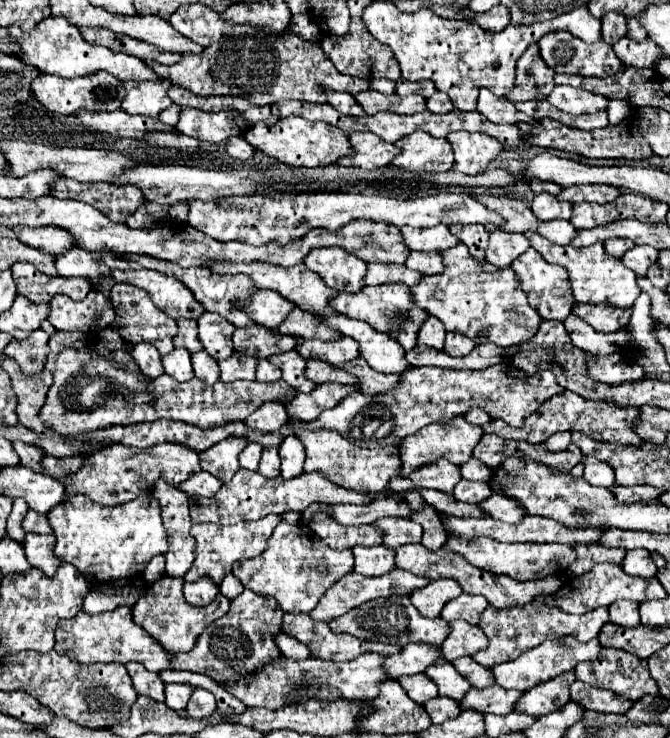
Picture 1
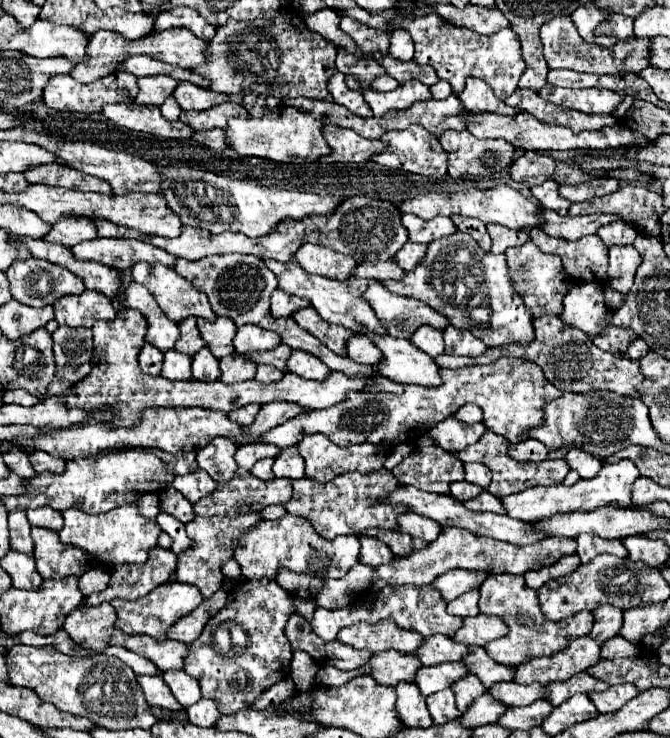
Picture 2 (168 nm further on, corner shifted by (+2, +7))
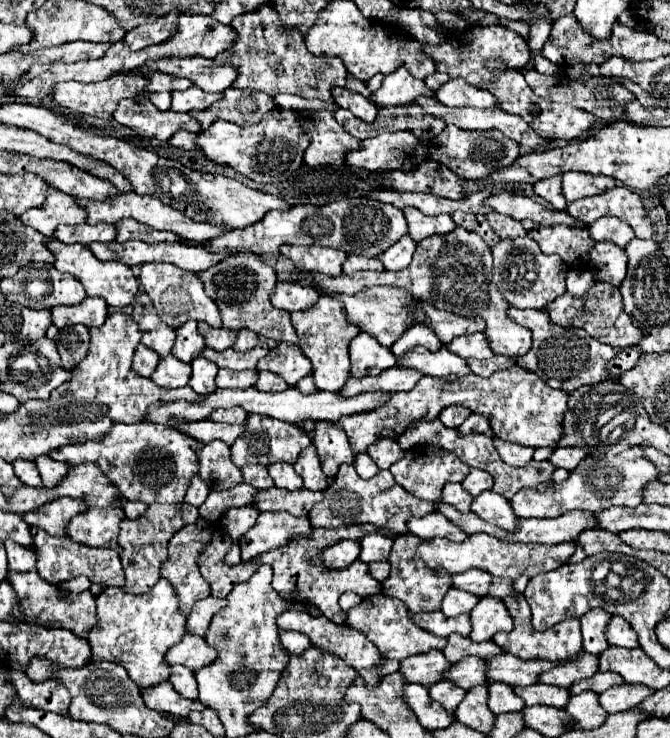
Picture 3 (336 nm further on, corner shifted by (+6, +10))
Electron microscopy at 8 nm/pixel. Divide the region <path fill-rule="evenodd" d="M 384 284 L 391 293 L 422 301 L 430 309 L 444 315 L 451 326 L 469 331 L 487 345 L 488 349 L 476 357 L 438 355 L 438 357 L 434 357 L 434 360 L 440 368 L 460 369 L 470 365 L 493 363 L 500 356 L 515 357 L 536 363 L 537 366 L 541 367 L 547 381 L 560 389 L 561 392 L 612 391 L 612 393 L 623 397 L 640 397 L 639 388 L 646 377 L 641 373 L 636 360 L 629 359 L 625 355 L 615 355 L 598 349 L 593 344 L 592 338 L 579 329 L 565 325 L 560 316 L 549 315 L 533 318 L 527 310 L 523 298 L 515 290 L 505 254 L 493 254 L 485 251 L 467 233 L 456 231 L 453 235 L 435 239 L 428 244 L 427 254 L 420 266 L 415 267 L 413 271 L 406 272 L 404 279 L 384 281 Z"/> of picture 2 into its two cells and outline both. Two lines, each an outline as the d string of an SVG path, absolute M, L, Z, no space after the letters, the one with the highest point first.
M456 231L455 234L428 244L428 251L420 266L408 271L400 281L384 281L391 293L418 299L430 309L444 315L451 326L469 331L481 339L487 348L505 346L506 343L527 344L534 339L533 316L527 310L523 298L515 290L510 278L508 261L505 254L493 254L485 251L467 233Z
M549 315L533 319L534 339L527 344L506 343L505 346L489 347L476 357L450 356L447 354L434 357L440 368L460 369L470 365L493 363L500 356L526 359L541 367L549 383L568 393L590 393L590 391L612 391L623 397L640 397L639 388L646 377L641 373L636 360L625 355L615 355L598 349L592 338L579 329L565 325L560 316Z

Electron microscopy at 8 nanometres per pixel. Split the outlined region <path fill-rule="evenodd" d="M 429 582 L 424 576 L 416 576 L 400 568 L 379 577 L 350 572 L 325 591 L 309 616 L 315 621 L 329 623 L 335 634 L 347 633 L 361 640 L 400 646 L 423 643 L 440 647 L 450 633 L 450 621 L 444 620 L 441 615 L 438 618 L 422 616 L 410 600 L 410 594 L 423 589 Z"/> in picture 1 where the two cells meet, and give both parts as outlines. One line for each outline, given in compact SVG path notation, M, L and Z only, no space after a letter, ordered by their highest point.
M394 568L391 572L383 574L379 577L367 577L361 574L350 572L335 582L335 585L325 591L325 594L319 599L317 606L313 607L313 610L309 612L309 616L315 621L321 621L330 623L334 618L339 618L343 614L347 614L349 610L354 610L357 606L362 606L365 602L370 600L377 600L377 598L388 598L395 594L398 595L410 595L415 590L423 589L424 586L429 584L430 580L424 578L424 576L416 576L400 568Z
M395 594L388 598L377 598L349 610L347 614L334 618L329 623L329 628L335 634L352 634L361 640L373 640L386 644L399 644L400 646L411 643L423 643L440 647L450 633L450 621L438 618L426 618L421 615L417 607L410 600L410 595Z

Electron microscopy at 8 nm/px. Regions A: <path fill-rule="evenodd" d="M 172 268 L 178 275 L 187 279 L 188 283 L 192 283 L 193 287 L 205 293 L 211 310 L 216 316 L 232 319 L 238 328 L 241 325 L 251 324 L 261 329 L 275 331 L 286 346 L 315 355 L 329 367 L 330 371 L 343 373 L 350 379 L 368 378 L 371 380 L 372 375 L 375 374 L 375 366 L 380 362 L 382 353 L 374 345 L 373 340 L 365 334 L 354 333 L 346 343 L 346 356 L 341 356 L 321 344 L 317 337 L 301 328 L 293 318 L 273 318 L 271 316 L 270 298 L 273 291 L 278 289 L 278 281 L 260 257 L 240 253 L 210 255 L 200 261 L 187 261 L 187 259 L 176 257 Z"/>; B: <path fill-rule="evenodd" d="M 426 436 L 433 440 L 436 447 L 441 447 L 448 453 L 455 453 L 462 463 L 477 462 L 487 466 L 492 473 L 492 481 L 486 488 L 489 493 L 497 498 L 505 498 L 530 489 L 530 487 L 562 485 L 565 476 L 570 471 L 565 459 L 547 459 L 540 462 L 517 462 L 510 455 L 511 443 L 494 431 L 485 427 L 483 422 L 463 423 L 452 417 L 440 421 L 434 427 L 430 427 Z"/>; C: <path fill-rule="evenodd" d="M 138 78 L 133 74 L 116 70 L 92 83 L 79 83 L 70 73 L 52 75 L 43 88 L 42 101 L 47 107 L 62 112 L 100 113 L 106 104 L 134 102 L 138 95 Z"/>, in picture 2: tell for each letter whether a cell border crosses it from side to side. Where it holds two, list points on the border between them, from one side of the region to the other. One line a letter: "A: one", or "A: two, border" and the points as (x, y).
A: two, border (346, 356), (356, 362), (367, 363), (374, 367)
B: two, border (487, 429), (474, 442), (455, 453)
C: one

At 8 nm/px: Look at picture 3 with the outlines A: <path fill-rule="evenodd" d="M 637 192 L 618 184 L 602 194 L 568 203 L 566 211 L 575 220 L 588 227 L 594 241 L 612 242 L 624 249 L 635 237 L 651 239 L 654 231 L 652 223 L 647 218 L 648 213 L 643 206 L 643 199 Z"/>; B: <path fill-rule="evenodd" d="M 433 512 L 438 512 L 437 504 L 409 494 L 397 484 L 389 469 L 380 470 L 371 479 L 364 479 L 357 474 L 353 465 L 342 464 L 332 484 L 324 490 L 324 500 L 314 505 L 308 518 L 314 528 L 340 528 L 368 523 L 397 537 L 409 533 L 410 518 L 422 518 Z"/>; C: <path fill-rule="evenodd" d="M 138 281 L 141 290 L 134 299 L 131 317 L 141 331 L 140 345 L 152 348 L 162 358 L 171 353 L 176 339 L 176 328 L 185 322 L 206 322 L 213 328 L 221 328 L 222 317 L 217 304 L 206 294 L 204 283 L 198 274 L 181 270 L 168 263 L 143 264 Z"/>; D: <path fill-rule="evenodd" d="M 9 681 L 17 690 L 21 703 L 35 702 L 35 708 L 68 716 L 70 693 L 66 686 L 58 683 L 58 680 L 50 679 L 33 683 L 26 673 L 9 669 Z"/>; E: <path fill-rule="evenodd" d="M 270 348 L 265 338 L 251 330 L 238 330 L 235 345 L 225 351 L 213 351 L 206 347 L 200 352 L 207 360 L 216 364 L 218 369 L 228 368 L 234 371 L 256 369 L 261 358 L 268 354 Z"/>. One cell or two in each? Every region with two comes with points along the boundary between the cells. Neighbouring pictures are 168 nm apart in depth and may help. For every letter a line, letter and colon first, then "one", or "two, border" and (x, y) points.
A: two, border (588, 227), (601, 216), (616, 216), (624, 219), (632, 227), (636, 236)
B: one
C: two, border (141, 290), (150, 299), (157, 315), (175, 329)
D: one
E: two, border (260, 337), (257, 343), (246, 351), (236, 351), (232, 346)

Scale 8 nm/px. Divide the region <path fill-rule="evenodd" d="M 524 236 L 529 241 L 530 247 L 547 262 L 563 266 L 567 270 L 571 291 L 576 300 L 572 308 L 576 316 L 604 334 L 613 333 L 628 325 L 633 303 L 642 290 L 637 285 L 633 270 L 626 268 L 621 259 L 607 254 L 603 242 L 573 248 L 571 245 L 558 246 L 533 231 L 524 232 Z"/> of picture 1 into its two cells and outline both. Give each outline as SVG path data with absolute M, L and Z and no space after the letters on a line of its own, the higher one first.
M524 232L530 247L535 249L550 264L563 266L567 270L572 294L576 303L607 304L622 308L632 308L636 298L641 294L637 285L636 274L626 268L621 259L610 256L605 251L603 242L595 242L591 246L573 248L571 245L558 246L537 232Z
M575 303L573 313L588 322L598 332L608 334L628 325L632 308L622 308L603 304Z

